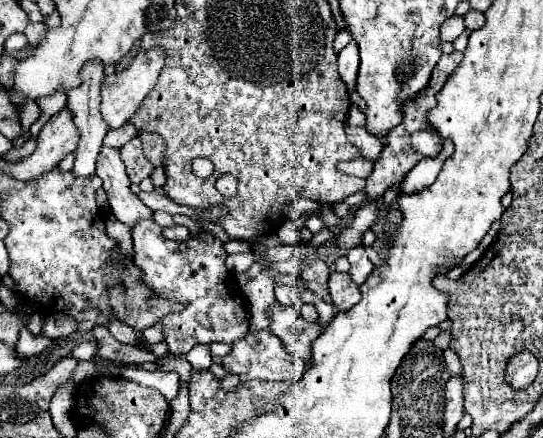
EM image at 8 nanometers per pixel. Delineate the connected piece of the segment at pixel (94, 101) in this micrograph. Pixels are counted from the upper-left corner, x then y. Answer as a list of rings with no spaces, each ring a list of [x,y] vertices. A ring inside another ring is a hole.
[[[92,60],[92,64],[84,64],[84,68],[80,70],[80,78],[82,78],[80,86],[68,90],[66,108],[72,112],[72,122],[80,132],[80,142],[78,142],[76,152],[74,152],[76,160],[74,160],[72,174],[86,178],[86,176],[94,176],[96,174],[96,158],[98,158],[100,148],[102,148],[102,138],[108,132],[108,126],[106,126],[106,122],[102,120],[102,116],[98,112],[98,106],[100,106],[100,82],[104,78],[104,66],[96,64],[96,60]]]

